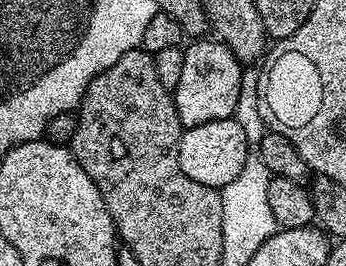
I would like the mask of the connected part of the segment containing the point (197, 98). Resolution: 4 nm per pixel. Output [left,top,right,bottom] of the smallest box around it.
[172,38,243,129]

